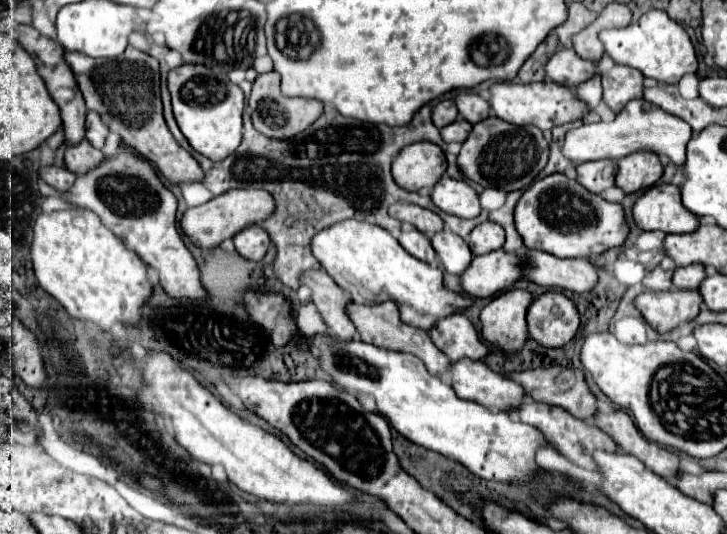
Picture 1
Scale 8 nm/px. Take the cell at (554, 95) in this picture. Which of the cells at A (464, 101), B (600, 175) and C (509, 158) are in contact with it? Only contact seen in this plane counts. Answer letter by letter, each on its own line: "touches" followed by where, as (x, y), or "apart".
A: touches (489, 105)
B: apart
C: touches (515, 124)

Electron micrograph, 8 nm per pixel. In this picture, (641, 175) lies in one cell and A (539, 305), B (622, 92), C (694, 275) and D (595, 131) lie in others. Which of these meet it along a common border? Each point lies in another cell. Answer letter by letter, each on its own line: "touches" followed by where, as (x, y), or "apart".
A: apart
B: apart
C: apart
D: touches (639, 151)

